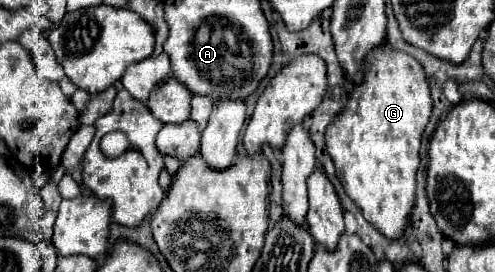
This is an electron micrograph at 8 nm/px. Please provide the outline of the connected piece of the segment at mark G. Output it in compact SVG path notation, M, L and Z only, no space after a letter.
M378 45L372 49L370 69L364 71L364 79L354 85L344 111L326 129L326 151L336 165L346 195L390 239L404 233L414 207L420 139L430 111L430 87L422 65L412 55Z

